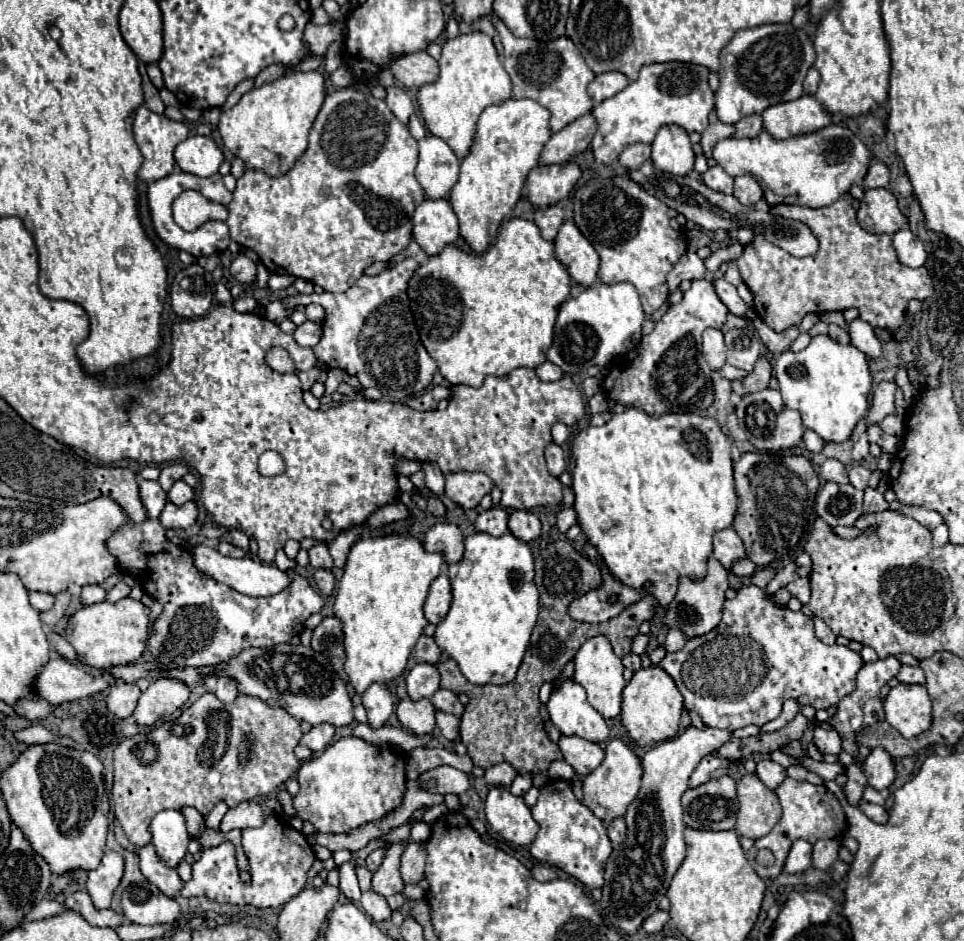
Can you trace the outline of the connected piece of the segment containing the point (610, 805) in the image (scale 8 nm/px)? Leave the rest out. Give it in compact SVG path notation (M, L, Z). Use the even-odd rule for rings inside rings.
M614 738L606 746L604 762L592 774L584 776L584 804L602 822L610 822L610 820L614 820L618 816L624 816L630 802L638 796L640 778L642 778L642 764L640 764L638 756L622 740Z

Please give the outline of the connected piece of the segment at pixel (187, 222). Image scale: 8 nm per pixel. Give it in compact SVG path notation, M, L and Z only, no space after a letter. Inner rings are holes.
M192 190L182 194L182 198L174 202L174 220L184 230L196 230L198 226L202 226L202 222L208 222L210 218L226 220L228 208L224 204L206 202L202 194Z

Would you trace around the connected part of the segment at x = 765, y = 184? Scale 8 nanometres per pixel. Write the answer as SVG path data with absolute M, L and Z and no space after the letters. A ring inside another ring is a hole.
M840 124L788 140L774 140L766 130L756 138L726 138L716 144L714 158L732 178L740 174L754 176L770 204L800 204L808 208L834 204L850 186L862 184L870 166L866 144ZM846 172L850 172L850 178Z

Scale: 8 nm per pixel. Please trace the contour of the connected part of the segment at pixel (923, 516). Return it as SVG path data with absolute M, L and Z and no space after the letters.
M896 500L890 504L890 510L914 518L914 520L920 522L922 526L926 526L928 530L934 530L940 522L944 522L944 520L940 518L940 514L934 512L934 510L926 510L926 508L920 508L920 506L906 506L906 504L900 504L900 502L896 502Z

